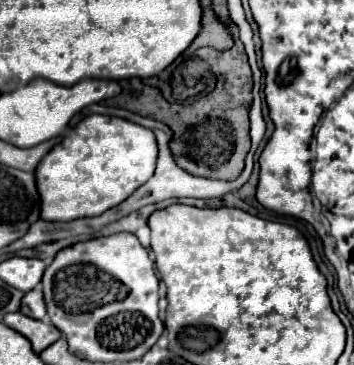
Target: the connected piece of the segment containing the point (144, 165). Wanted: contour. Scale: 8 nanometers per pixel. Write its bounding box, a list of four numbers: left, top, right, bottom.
[34,115,158,221]

